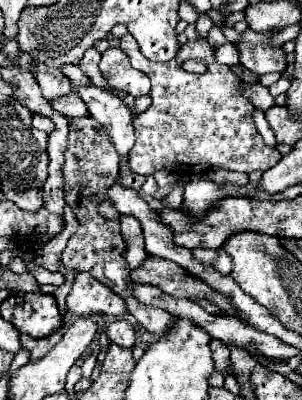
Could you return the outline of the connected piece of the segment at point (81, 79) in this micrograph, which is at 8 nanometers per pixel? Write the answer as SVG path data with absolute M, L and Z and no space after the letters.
M64 66L64 74L70 78L72 88L78 88L78 86L90 86L90 84L92 84L92 80L90 80L78 66Z

